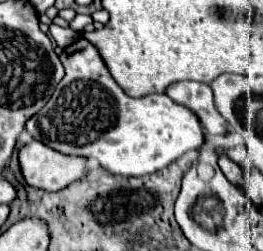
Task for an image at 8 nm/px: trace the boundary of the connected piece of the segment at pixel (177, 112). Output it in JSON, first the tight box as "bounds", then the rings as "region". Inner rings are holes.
{"bounds":[25,37,203,177],"region":[[[83,37],[63,49],[61,63],[65,77],[47,105],[33,115],[25,129],[51,149],[69,155],[97,159],[103,169],[141,177],[165,169],[183,153],[203,145],[203,125],[185,105],[175,103],[169,95],[133,99],[111,77],[99,51]]]}

